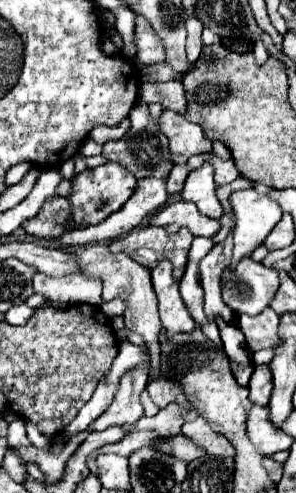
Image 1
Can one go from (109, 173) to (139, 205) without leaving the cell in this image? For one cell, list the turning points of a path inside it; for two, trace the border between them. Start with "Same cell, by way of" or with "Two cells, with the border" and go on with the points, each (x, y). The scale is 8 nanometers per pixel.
Two cells, with the border (77, 227), (96, 225), (110, 217), (113, 213), (119, 212), (119, 209), (122, 209), (123, 205), (127, 204), (131, 195), (135, 192), (138, 180)

